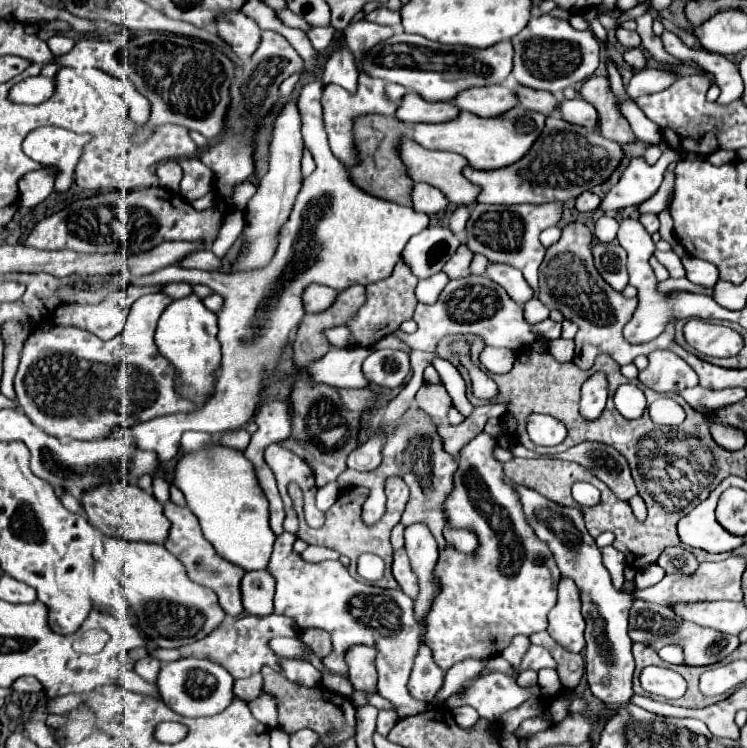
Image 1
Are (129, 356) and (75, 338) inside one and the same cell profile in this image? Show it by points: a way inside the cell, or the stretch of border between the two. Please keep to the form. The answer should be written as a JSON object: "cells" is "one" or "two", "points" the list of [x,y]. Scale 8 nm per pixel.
{"cells":"one","points":[[116,358]]}

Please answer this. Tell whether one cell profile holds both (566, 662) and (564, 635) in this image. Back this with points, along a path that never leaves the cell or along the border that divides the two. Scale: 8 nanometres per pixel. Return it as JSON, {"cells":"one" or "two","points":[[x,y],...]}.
{"cells":"two","points":[[547,630],[547,633],[549,633],[549,635],[559,645],[561,645],[563,649],[566,649],[567,651],[573,653],[583,653]]}

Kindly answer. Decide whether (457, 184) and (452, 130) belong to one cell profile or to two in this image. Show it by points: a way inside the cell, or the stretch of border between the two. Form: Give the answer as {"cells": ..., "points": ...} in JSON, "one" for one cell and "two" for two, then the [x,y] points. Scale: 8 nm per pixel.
{"cells":"two","points":[[410,135],[425,149],[458,153],[467,159],[468,164]]}

